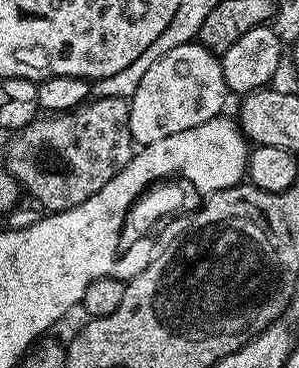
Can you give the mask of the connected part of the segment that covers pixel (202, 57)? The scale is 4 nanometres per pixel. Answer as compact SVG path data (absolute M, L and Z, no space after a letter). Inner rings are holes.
M190 43L167 51L140 80L138 89L129 101L129 126L138 146L159 143L175 131L187 131L187 127L199 127L207 119L222 116L227 98L225 80L218 54L204 49L200 43Z

